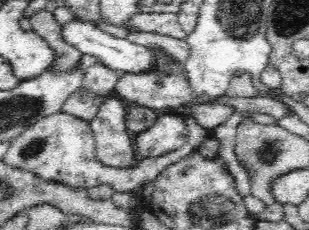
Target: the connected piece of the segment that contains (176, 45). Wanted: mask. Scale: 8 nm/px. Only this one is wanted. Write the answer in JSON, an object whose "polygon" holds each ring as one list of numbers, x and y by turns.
{"polygon":[[135,31,135,33,130,32,126,39,146,48,159,49,164,55,173,57,182,65,191,52,186,40,178,40,168,35]]}

